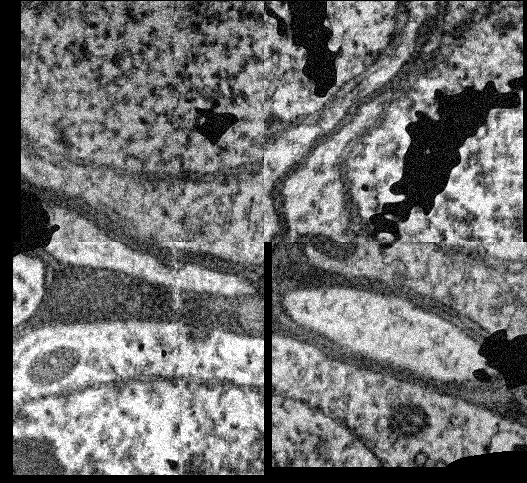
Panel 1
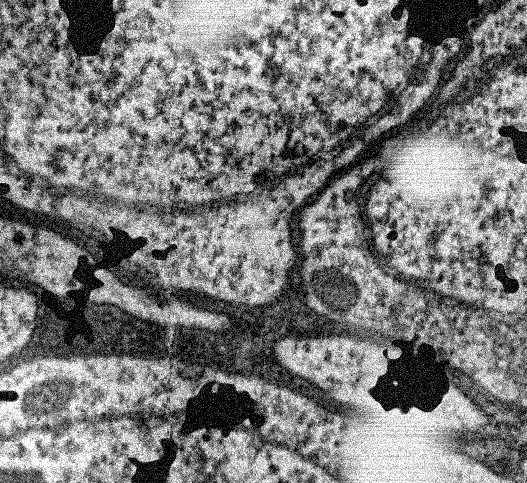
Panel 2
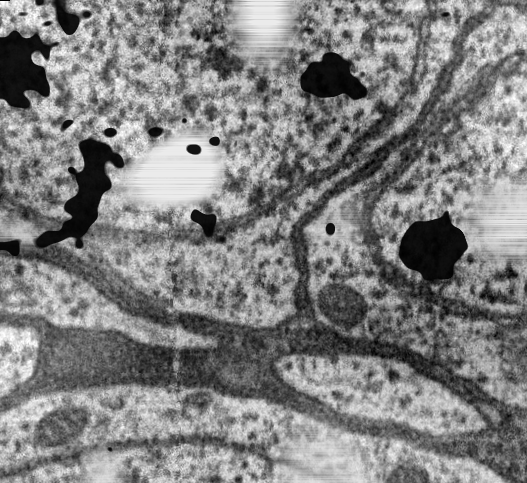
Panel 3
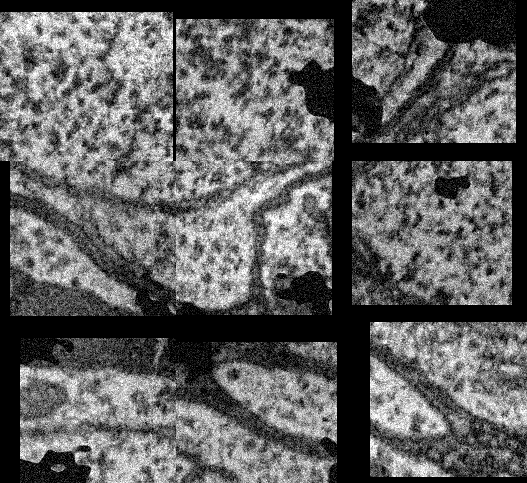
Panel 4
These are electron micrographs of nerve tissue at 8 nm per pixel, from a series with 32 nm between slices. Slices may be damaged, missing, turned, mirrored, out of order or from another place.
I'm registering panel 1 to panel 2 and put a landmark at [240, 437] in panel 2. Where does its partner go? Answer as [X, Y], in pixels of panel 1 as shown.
[250, 399]

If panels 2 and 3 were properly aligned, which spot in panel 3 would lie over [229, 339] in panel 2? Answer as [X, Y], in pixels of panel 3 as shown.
[235, 360]

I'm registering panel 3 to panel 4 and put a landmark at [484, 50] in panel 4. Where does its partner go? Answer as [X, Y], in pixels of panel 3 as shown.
[494, 48]

